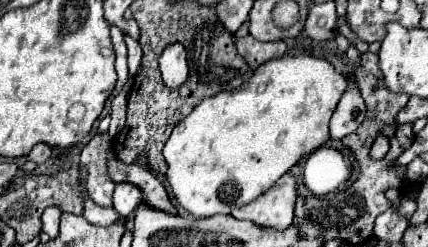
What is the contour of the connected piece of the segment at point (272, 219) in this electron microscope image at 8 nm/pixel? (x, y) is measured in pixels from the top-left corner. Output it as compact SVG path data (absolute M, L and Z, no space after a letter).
M288 172L268 192L252 200L248 206L234 208L230 216L238 220L250 220L266 230L284 230L286 226L292 224L294 202L296 202L296 182Z

